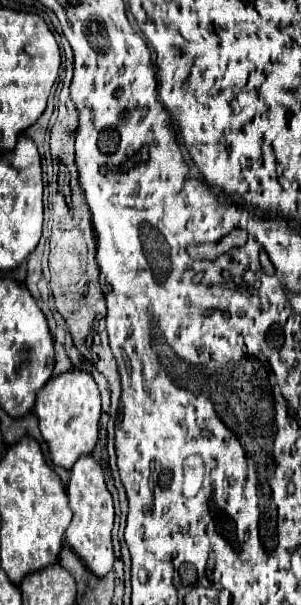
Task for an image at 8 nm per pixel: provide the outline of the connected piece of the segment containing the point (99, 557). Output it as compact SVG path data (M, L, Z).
M79 457L77 463L71 469L71 479L67 485L67 497L69 505L73 509L73 521L67 529L67 543L71 549L85 561L89 571L93 571L97 577L105 577L113 569L115 553L111 545L111 529L113 529L113 499L105 485L105 475L101 465L91 457Z

